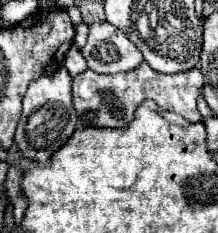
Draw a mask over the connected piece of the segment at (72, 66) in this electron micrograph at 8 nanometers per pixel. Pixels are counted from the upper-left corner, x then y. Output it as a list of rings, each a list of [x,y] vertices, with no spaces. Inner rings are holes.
[[[73,45],[71,51],[67,51],[67,55],[65,55],[65,67],[67,67],[67,71],[69,71],[71,77],[77,77],[79,73],[83,73],[87,69],[87,65],[83,63],[83,57],[79,55],[79,47],[77,45]]]

